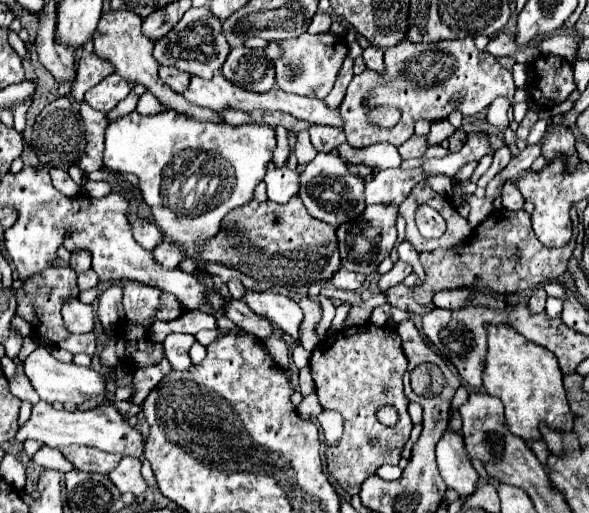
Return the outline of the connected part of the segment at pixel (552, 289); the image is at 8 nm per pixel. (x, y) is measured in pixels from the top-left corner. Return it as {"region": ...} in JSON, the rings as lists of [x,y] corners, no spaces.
{"region":[[[552,280],[552,282],[548,282],[546,286],[544,286],[544,290],[548,292],[548,296],[558,296],[562,302],[566,302],[568,300],[568,296],[566,296],[566,290],[564,290],[564,286],[560,284],[560,282],[556,282],[556,280]]]}

